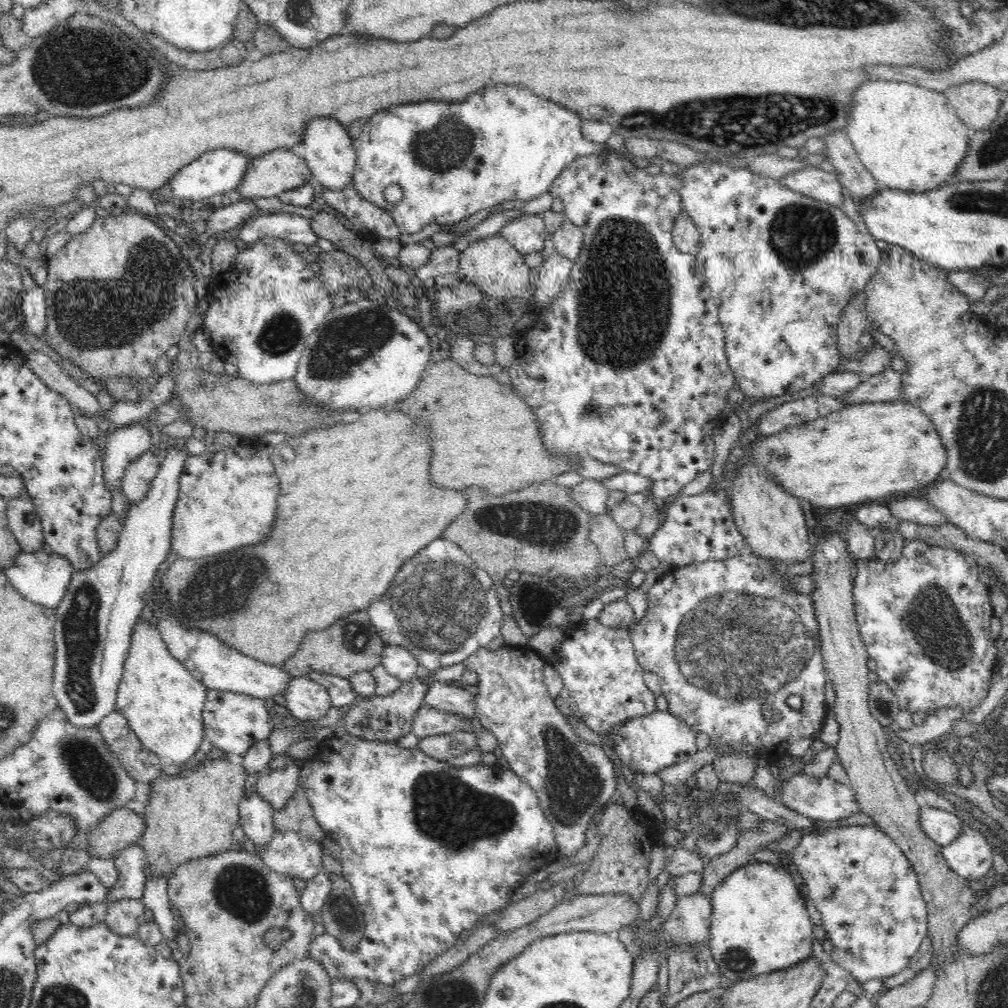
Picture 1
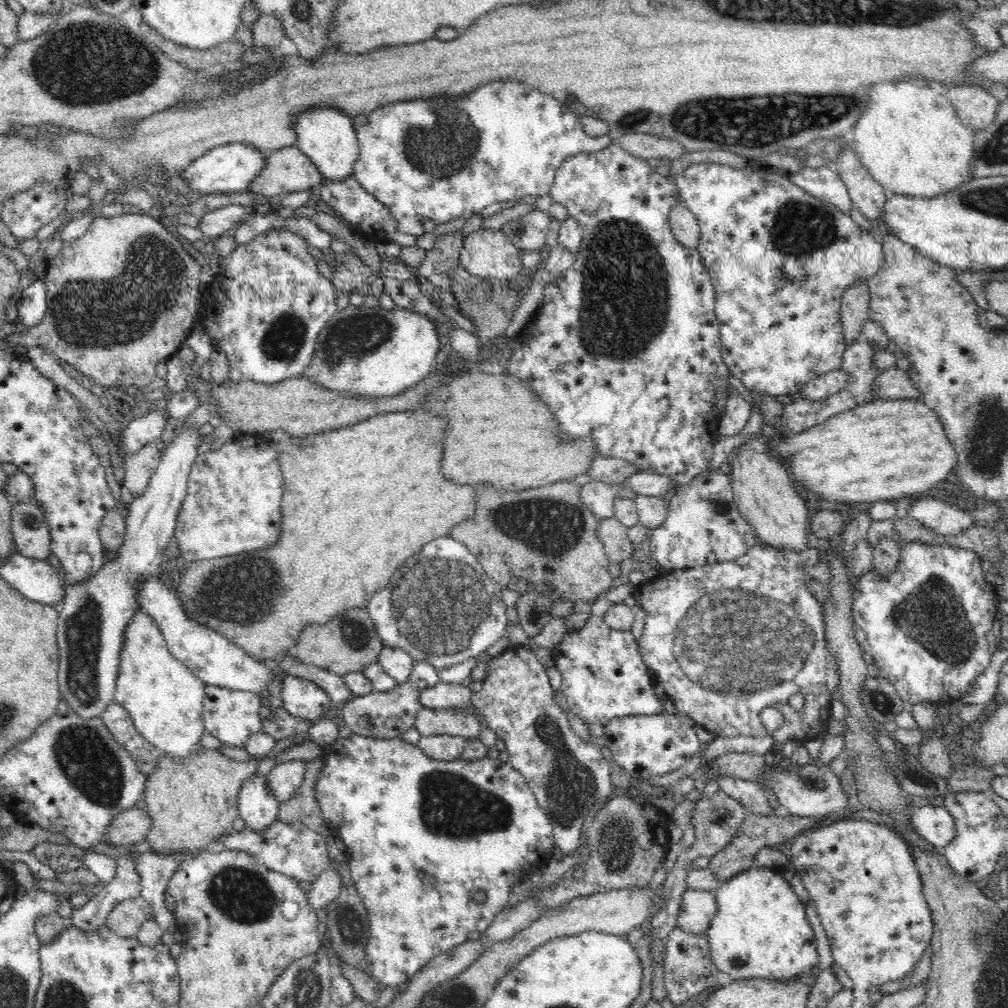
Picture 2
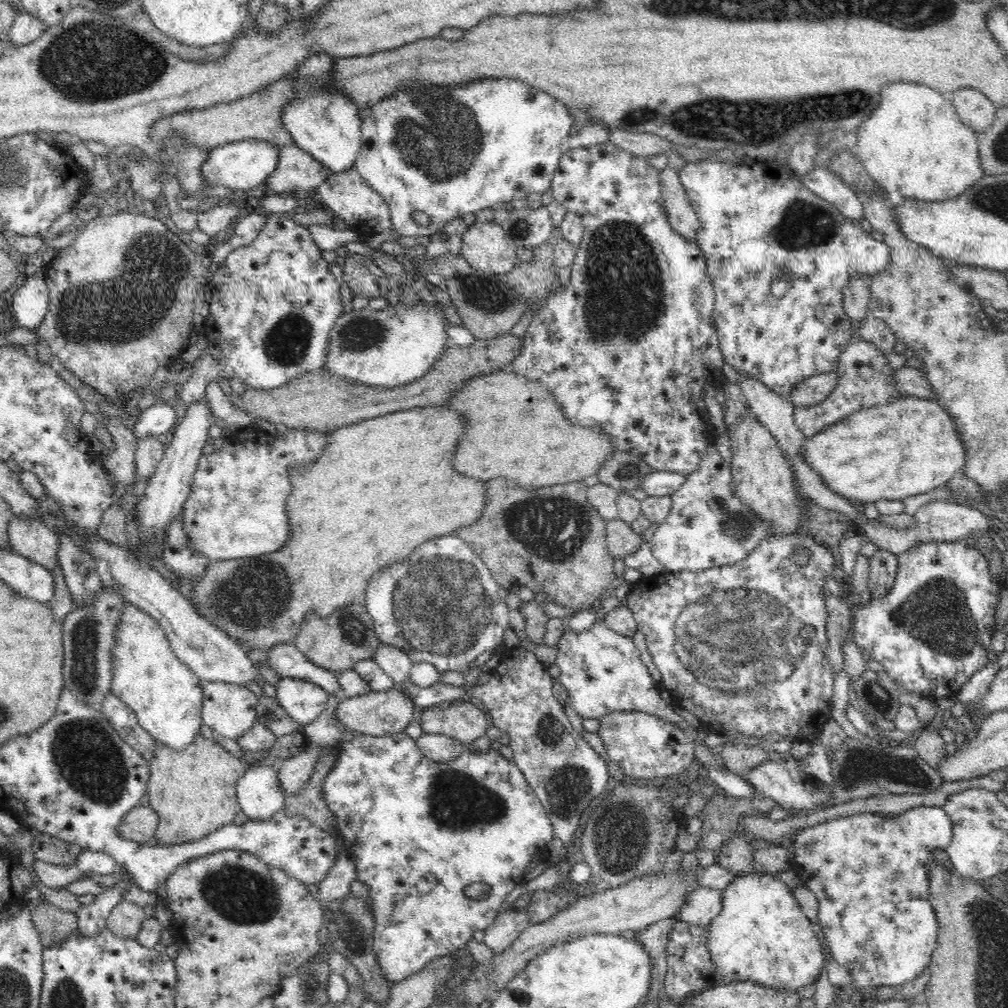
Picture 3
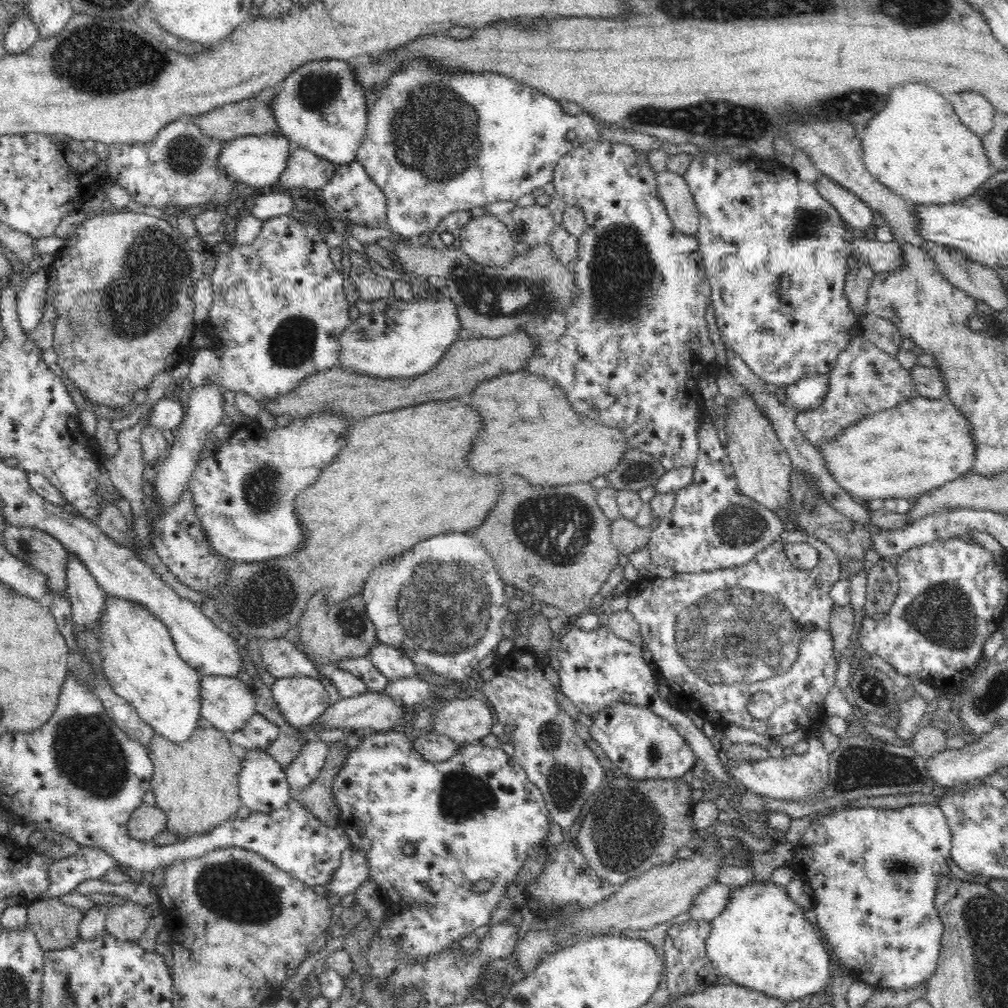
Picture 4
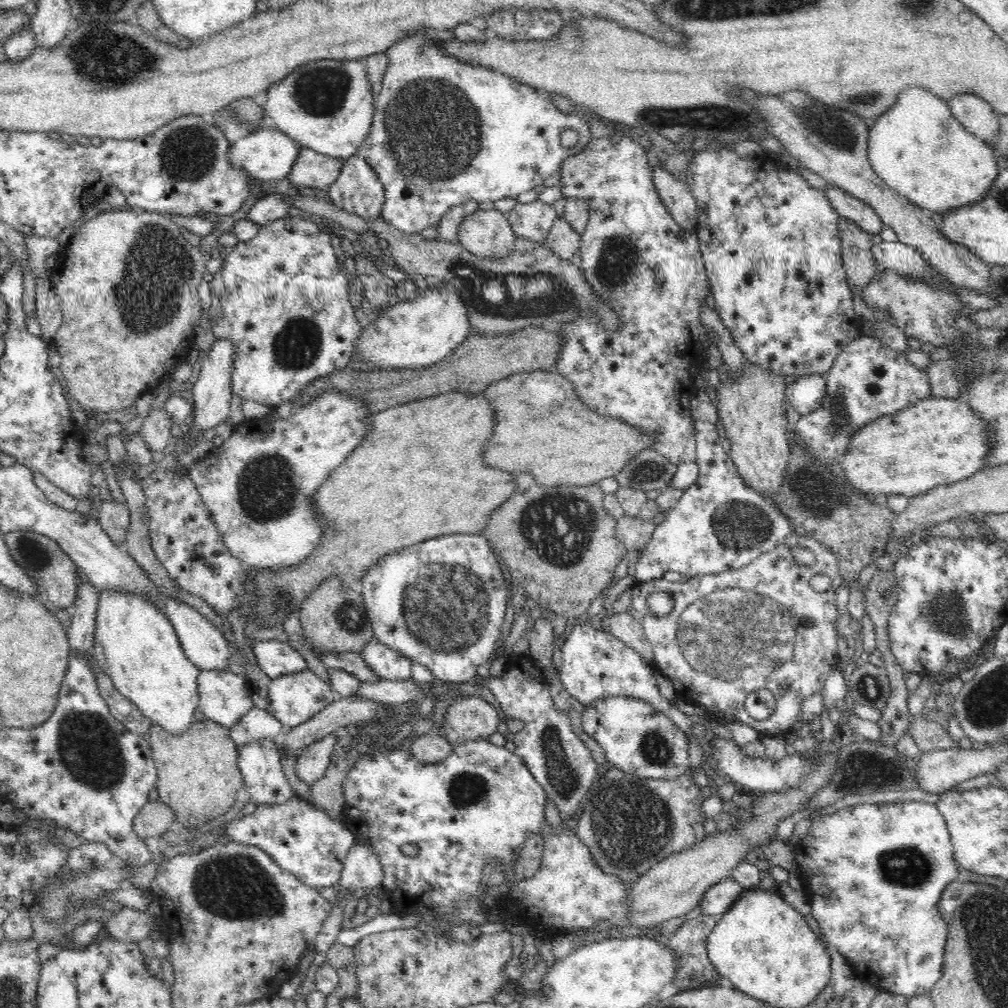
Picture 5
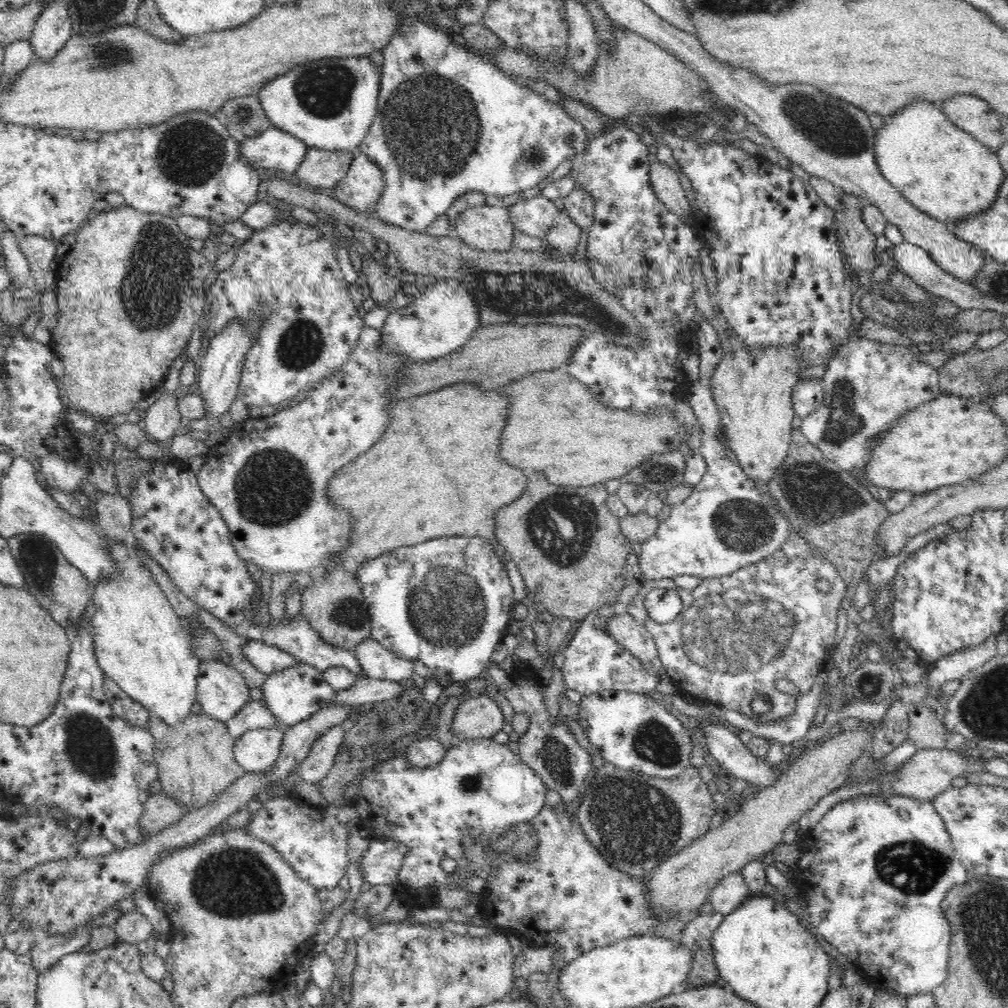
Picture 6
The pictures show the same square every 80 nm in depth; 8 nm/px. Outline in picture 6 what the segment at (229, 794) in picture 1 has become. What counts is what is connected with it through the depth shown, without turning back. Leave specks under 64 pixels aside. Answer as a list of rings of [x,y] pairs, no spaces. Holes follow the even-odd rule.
[[[201,712],[199,715],[190,714],[182,724],[176,725],[168,726],[157,716],[150,716],[147,730],[155,740],[153,755],[161,792],[185,804],[187,812],[194,812],[214,802],[246,772],[235,759],[234,744],[237,740],[230,735],[226,723]]]

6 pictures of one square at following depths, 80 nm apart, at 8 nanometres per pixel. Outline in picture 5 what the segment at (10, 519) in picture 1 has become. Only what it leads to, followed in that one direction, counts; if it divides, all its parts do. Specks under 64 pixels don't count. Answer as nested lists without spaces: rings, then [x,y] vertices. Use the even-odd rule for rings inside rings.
[[[34,531],[7,532],[4,537],[14,560],[24,568],[29,577],[32,577],[32,582],[36,583],[36,597],[45,608],[54,615],[61,610],[70,612],[78,598],[77,588],[81,580],[77,566],[60,545],[55,540]]]

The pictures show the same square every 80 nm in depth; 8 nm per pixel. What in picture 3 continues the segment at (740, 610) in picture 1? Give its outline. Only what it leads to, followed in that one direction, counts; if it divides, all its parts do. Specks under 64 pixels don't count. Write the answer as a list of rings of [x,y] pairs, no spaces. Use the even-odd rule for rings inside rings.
[[[804,531],[797,534],[788,534],[788,536],[778,534],[763,540],[739,563],[707,568],[703,571],[665,572],[652,577],[642,577],[638,582],[632,584],[624,604],[633,613],[634,619],[638,624],[638,630],[646,638],[646,646],[650,655],[652,655],[652,661],[654,661],[654,665],[662,675],[659,685],[664,694],[678,706],[697,716],[704,730],[728,738],[731,733],[748,735],[748,737],[764,737],[770,732],[776,732],[780,736],[792,737],[796,740],[809,741],[817,737],[823,730],[824,724],[832,718],[831,698],[834,675],[830,670],[830,660],[827,656],[829,647],[827,621],[829,613],[826,607],[826,598],[824,598],[824,594],[826,594],[824,581],[826,576],[833,572],[838,572],[838,569],[834,567],[834,563],[836,564],[837,562],[836,555],[837,553],[830,547],[820,545],[813,536]],[[794,548],[808,548],[810,550],[809,565],[798,567],[794,564],[794,560],[792,560]]]

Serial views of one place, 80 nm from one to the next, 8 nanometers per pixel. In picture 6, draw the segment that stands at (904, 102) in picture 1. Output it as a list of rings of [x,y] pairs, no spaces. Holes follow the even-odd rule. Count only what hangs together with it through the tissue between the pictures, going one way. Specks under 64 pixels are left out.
[[[916,100],[903,106],[890,122],[877,130],[874,157],[888,183],[908,199],[908,202],[928,216],[949,225],[990,208],[1006,178],[997,154],[953,124],[943,112],[942,104],[928,100]]]

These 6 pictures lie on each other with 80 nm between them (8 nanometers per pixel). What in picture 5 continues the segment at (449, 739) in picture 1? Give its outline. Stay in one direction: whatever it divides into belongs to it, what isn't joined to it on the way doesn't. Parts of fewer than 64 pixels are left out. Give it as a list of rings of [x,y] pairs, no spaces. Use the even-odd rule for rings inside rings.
[[[437,730],[414,738],[407,746],[416,760],[426,764],[439,763],[452,752],[452,744]]]

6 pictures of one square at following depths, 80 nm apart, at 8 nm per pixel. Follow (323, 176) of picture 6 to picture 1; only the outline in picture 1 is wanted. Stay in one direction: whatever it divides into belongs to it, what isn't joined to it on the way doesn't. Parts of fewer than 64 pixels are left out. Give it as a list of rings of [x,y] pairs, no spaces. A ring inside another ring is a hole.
[[[277,149],[260,157],[254,157],[254,160],[248,165],[244,180],[240,182],[240,188],[237,191],[243,199],[272,198],[304,186],[308,182],[314,183],[314,176],[305,162],[304,158],[298,158],[290,149]]]

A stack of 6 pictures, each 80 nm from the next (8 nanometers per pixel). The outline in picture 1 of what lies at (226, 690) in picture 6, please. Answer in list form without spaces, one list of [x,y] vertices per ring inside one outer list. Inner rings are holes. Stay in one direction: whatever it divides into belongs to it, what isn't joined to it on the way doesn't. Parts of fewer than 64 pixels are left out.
[[[207,689],[207,697],[203,706],[203,728],[205,739],[228,754],[228,759],[241,761],[244,754],[251,750],[258,742],[269,741],[273,732],[270,724],[272,715],[264,705],[264,701],[247,694]]]

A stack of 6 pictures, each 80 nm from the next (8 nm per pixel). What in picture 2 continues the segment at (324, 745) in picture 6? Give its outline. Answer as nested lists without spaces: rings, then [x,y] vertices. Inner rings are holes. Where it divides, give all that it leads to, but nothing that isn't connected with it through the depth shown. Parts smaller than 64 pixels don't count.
[[[304,759],[276,764],[265,776],[269,792],[280,803],[286,802],[302,784],[308,762]]]

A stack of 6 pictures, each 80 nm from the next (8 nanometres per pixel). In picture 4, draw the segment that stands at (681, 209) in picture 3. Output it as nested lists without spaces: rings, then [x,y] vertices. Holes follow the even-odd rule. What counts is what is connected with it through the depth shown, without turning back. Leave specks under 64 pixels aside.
[[[666,170],[656,174],[656,181],[660,199],[676,230],[696,236],[699,228],[698,209],[686,180],[680,174]]]

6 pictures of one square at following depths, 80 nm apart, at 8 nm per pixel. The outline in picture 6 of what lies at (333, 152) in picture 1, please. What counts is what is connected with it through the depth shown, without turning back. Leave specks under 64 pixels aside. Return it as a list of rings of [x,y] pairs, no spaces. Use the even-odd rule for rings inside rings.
[[[368,56],[324,58],[295,66],[290,72],[262,86],[258,92],[261,107],[275,128],[302,141],[306,147],[330,152],[352,153],[358,151],[368,135],[378,112],[381,71]]]

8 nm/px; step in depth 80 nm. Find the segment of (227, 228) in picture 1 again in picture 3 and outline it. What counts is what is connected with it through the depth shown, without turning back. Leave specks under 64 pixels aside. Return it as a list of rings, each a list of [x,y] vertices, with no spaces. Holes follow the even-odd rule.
[[[234,203],[216,205],[203,213],[197,213],[197,228],[210,237],[221,237],[227,227],[233,227],[242,215]]]

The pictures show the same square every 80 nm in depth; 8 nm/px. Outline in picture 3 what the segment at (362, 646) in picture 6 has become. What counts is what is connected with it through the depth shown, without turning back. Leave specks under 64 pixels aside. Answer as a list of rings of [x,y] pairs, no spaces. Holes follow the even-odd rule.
[[[381,644],[373,660],[398,684],[409,681],[413,661],[406,651],[392,645]]]

